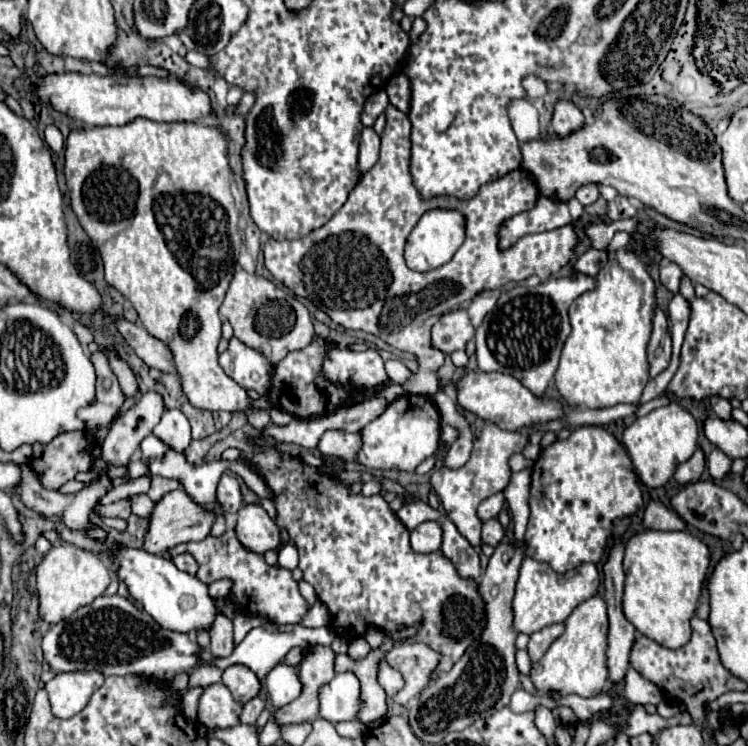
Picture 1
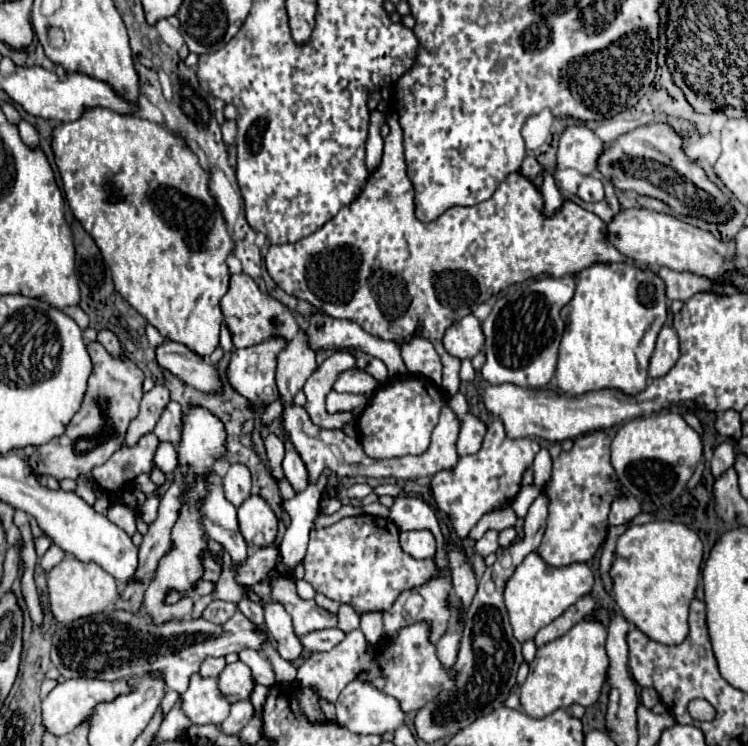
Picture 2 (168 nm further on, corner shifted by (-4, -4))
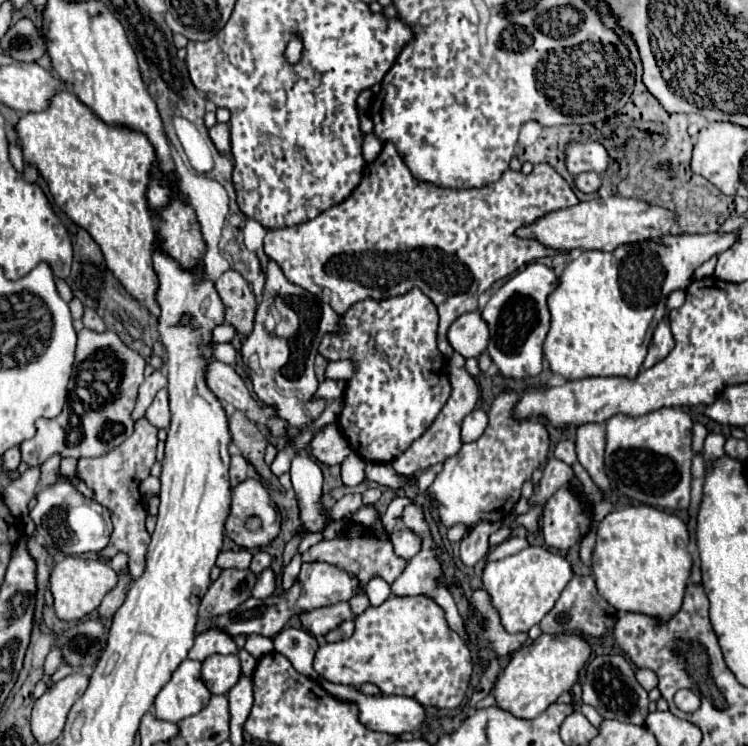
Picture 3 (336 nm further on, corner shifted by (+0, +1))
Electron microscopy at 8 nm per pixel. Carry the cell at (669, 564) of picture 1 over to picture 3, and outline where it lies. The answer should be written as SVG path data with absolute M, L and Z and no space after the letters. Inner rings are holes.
M630 505L608 513L596 529L592 575L598 593L618 611L648 613L668 621L684 599L692 557L686 551L688 531L676 515L650 505Z

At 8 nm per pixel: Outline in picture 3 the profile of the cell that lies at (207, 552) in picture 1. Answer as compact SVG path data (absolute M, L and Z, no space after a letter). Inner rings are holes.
M348 603L324 607L324 609L314 609L312 613L304 613L304 617L300 617L302 627L316 637L326 635L328 631L336 629L346 619L354 619L352 609L350 609Z

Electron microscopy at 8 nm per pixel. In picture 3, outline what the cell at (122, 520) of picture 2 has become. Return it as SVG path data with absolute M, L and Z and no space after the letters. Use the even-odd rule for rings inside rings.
M146 417L136 421L136 429L134 433L116 449L112 449L110 453L102 455L102 457L82 457L78 459L78 467L76 467L76 475L78 479L82 479L88 489L92 489L94 499L104 505L110 515L112 515L112 525L114 531L110 535L110 543L98 553L102 559L110 561L116 553L126 553L128 555L128 569L132 579L140 577L140 573L144 573L144 559L146 559L146 549L148 549L148 541L150 541L150 533L144 527L146 521L146 507L142 503L142 495L138 491L140 483L150 475L150 467L156 461L156 433L158 429L154 425L148 423Z

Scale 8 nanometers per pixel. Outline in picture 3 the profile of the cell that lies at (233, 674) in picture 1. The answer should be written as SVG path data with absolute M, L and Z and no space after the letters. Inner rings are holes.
M210 655L202 661L202 681L214 695L226 695L240 679L238 655Z

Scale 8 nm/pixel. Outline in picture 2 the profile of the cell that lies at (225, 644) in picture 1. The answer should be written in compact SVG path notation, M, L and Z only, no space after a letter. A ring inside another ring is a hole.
M218 600L218 602L208 604L208 608L204 610L204 620L212 622L212 624L224 624L224 622L228 622L228 618L232 618L234 610L236 610L236 604Z

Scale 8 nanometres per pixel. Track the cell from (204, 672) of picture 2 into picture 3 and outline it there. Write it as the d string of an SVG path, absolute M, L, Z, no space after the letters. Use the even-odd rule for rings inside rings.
M208 627L206 631L196 635L196 643L188 651L188 657L204 661L206 657L210 657L214 653L224 653L224 655L226 653L238 653L238 647L234 643L234 637L228 635L224 629Z

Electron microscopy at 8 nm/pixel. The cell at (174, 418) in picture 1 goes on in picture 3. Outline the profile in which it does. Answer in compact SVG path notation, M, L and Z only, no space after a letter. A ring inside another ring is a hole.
M160 389L146 411L146 419L158 429L168 429L170 425L170 409L168 409L168 391Z

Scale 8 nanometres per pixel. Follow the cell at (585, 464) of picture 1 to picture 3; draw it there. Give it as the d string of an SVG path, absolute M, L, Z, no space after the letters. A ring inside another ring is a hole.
M564 487L556 491L542 513L542 535L546 543L554 549L570 549L590 529L592 515L588 513L588 507L574 495L570 487Z

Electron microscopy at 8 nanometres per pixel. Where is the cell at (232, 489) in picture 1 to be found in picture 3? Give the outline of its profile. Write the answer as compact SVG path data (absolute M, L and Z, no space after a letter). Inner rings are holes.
M232 455L230 461L230 487L236 487L240 481L248 479L248 461L242 455Z

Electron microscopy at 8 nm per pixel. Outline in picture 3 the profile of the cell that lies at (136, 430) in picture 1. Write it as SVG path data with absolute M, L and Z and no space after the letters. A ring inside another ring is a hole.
M154 371L150 377L146 377L146 381L142 383L140 393L138 393L136 409L134 409L134 413L132 413L134 421L138 421L140 417L144 417L144 413L146 413L148 405L152 403L154 395L156 395L162 387L166 387L166 383L168 383L168 381L166 381L166 375L164 375L162 371Z

